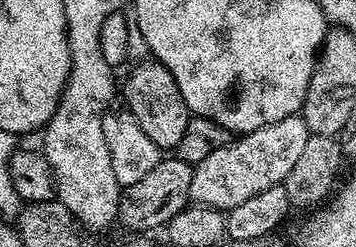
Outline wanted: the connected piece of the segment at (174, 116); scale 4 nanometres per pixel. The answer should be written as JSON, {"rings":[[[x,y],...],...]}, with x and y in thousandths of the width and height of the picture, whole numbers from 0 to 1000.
{"rings":[[[413,231],[374,259],[354,340],[340,340],[337,385],[354,397],[351,445],[382,474],[393,522],[416,538],[424,571],[458,603],[494,603],[506,587],[506,555],[517,555],[517,522],[528,510],[537,453],[463,263],[430,231]]]}

